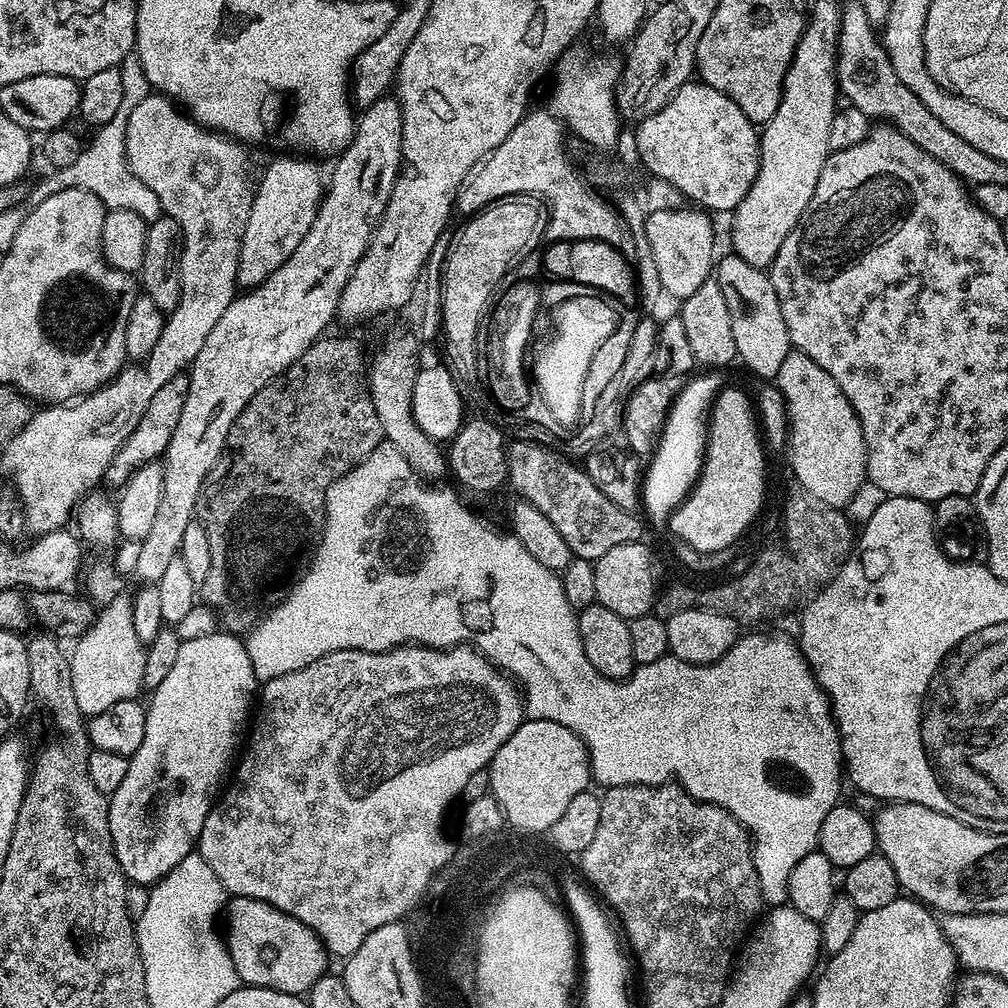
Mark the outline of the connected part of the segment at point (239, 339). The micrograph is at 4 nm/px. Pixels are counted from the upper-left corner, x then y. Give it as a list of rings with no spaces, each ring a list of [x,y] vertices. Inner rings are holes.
[[[389,94],[383,96],[378,102],[374,102],[374,106],[363,109],[362,115],[357,119],[356,133],[352,135],[352,141],[350,141],[347,148],[335,157],[334,163],[336,165],[332,168],[332,177],[329,180],[327,177],[326,191],[323,193],[320,208],[316,211],[316,217],[310,226],[310,230],[306,230],[306,238],[302,238],[302,242],[298,242],[298,250],[294,250],[294,254],[290,254],[290,258],[286,258],[286,262],[278,270],[274,270],[274,274],[270,274],[270,278],[266,278],[256,288],[251,288],[243,294],[237,295],[236,299],[230,302],[230,306],[226,306],[226,311],[222,313],[222,318],[218,318],[217,324],[214,325],[214,330],[210,330],[210,335],[206,337],[206,343],[202,345],[202,350],[198,350],[198,354],[192,359],[190,371],[187,373],[188,393],[186,394],[186,402],[182,405],[182,414],[178,417],[178,426],[174,429],[174,435],[171,436],[162,457],[162,467],[164,470],[162,474],[162,499],[158,501],[158,511],[156,512],[156,517],[154,517],[154,522],[150,526],[150,534],[146,534],[146,538],[140,541],[141,549],[139,551],[137,568],[134,573],[135,579],[138,578],[145,585],[152,586],[162,578],[162,573],[167,569],[168,563],[180,551],[182,534],[186,534],[186,526],[190,526],[190,522],[196,515],[196,499],[202,490],[202,482],[206,478],[206,474],[210,474],[214,462],[218,462],[218,458],[224,449],[226,434],[230,434],[230,426],[234,426],[238,414],[242,414],[242,410],[248,405],[250,398],[254,398],[254,394],[258,394],[258,390],[266,387],[275,376],[281,376],[295,360],[302,358],[302,354],[306,354],[308,347],[315,340],[321,339],[329,331],[328,323],[332,319],[334,321],[337,319],[342,290],[346,290],[346,282],[350,278],[354,266],[358,266],[358,262],[366,254],[366,250],[372,241],[372,236],[376,233],[376,227],[379,226],[382,214],[386,210],[386,202],[390,202],[390,194],[394,190],[396,176],[400,173],[401,154],[402,110],[400,109],[399,99],[395,95]]]

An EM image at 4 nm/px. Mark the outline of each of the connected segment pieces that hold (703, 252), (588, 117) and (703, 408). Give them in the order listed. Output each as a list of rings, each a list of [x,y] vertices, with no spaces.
[[[692,206],[658,210],[645,215],[646,242],[650,242],[650,254],[658,269],[658,278],[664,292],[677,296],[677,301],[683,302],[690,298],[690,294],[694,294],[694,290],[698,290],[698,286],[702,286],[702,282],[713,275],[717,252],[716,232],[712,229],[711,219],[713,217],[707,211]]]
[[[576,51],[563,52],[556,61],[551,77],[552,97],[546,108],[575,139],[586,141],[593,149],[608,150],[604,148],[615,146],[622,127],[620,113],[616,110],[616,84],[620,81],[621,65],[608,56],[584,61],[583,54]]]
[[[704,375],[708,376],[700,376],[697,380],[689,379],[676,397],[664,424],[664,431],[655,445],[654,455],[650,460],[652,465],[649,468],[647,465],[646,475],[642,480],[642,508],[660,526],[667,525],[672,512],[688,497],[704,463],[706,421],[710,416],[712,401],[722,387],[722,381],[716,377],[719,375]]]

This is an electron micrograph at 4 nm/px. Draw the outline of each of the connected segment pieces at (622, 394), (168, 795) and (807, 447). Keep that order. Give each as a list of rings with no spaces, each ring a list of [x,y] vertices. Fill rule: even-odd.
[[[640,318],[637,322],[636,329],[633,332],[633,338],[630,340],[630,348],[626,352],[626,360],[622,365],[618,374],[611,379],[610,384],[599,395],[597,405],[594,406],[594,416],[590,418],[588,423],[581,423],[579,427],[571,433],[572,441],[569,442],[567,451],[573,457],[587,457],[589,454],[597,451],[601,447],[600,443],[611,434],[612,431],[621,427],[621,420],[624,414],[624,406],[628,397],[642,380],[649,375],[652,365],[652,356],[655,354],[655,346],[657,343],[657,321],[646,320]]]
[[[223,630],[215,631],[208,632],[205,636],[192,636],[189,640],[187,637],[181,643],[178,658],[170,674],[166,674],[162,686],[151,689],[152,704],[147,705],[146,734],[142,737],[142,746],[138,746],[138,750],[130,757],[125,780],[119,784],[118,790],[110,793],[108,817],[110,818],[110,838],[114,842],[114,854],[122,866],[125,878],[133,884],[151,886],[158,883],[163,876],[170,874],[170,870],[174,870],[174,866],[178,866],[178,862],[182,862],[182,858],[190,855],[199,845],[202,826],[206,826],[206,814],[210,814],[212,805],[216,803],[229,779],[230,769],[237,759],[238,749],[242,744],[242,737],[250,724],[250,713],[253,711],[254,697],[258,692],[258,681],[254,674],[254,666],[250,662],[247,643],[239,635]]]
[[[797,350],[786,354],[782,366],[778,366],[778,374],[774,384],[784,396],[787,408],[787,427],[790,429],[790,449],[792,448],[792,472],[795,483],[804,488],[808,495],[818,498],[831,508],[843,509],[858,490],[866,483],[868,474],[868,451],[862,438],[862,426],[842,390],[838,390],[838,382],[814,362],[806,353]]]

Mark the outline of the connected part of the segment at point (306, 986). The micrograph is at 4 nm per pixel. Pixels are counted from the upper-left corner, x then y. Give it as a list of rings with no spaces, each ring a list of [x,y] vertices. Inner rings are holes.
[[[232,896],[227,901],[226,911],[222,916],[222,935],[234,962],[234,970],[238,970],[238,978],[244,986],[269,988],[291,996],[303,997],[330,968],[330,953],[324,949],[324,943],[314,934],[314,930],[310,930],[310,926],[298,922],[298,918],[266,902],[258,902],[258,898]]]

